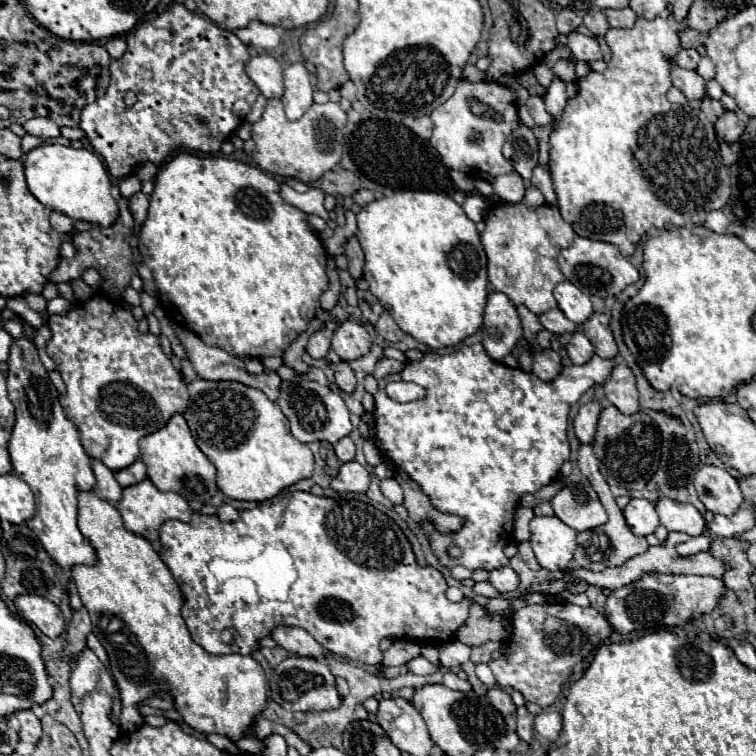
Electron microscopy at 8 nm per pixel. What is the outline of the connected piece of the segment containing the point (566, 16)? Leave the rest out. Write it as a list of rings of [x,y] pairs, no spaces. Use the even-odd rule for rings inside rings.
[[[564,8],[558,16],[556,16],[556,26],[558,26],[558,32],[560,34],[568,34],[570,30],[576,30],[578,26],[582,24],[582,18],[576,16],[572,10]]]

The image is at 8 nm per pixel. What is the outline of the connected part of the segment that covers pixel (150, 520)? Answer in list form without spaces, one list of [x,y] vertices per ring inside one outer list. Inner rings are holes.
[[[148,478],[142,480],[142,482],[138,482],[138,484],[134,484],[134,486],[126,486],[122,490],[122,498],[118,502],[118,512],[120,512],[122,520],[124,520],[126,530],[144,536],[146,540],[156,540],[158,538],[158,530],[160,530],[160,526],[166,520],[182,520],[182,522],[188,522],[190,520],[190,514],[192,514],[188,502],[180,494],[160,492]]]

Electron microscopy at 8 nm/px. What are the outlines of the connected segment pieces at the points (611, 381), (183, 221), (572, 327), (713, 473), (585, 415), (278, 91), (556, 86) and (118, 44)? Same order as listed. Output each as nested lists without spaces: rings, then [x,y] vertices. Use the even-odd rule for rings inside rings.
[[[616,362],[610,378],[602,384],[602,390],[622,414],[638,412],[638,390],[634,384],[634,376],[624,362]]]
[[[182,152],[182,154],[174,156],[164,168],[160,168],[160,172],[156,174],[154,192],[150,196],[148,216],[140,228],[138,250],[144,258],[144,264],[154,274],[154,280],[158,286],[158,296],[162,300],[162,308],[164,308],[166,316],[170,320],[178,322],[182,328],[192,330],[208,346],[218,346],[240,358],[244,358],[244,356],[250,356],[250,358],[282,356],[282,352],[296,340],[296,336],[308,328],[308,322],[314,318],[316,308],[320,304],[320,294],[328,286],[326,250],[324,250],[320,238],[316,236],[316,232],[312,230],[312,226],[308,222],[308,214],[290,206],[288,202],[284,202],[284,198],[280,196],[280,182],[276,178],[272,178],[268,172],[264,172],[256,166],[248,166],[244,162],[226,158],[226,156],[196,156],[190,152]]]
[[[558,308],[548,310],[548,312],[540,314],[540,316],[538,316],[538,320],[540,320],[540,324],[542,324],[546,330],[550,330],[552,334],[576,332],[576,324],[574,324],[574,322],[570,322],[570,320],[562,314],[562,310],[558,310]]]
[[[702,466],[696,472],[694,488],[700,502],[712,514],[732,516],[744,502],[738,480],[718,466]]]
[[[596,400],[580,406],[580,410],[578,410],[576,418],[574,418],[574,432],[576,432],[576,436],[578,436],[580,442],[590,444],[594,440],[600,410],[602,410],[602,406]]]
[[[258,54],[250,58],[246,64],[246,74],[266,98],[280,98],[284,94],[282,66],[276,58],[268,54]]]
[[[554,76],[554,80],[552,80],[552,84],[550,84],[550,88],[548,88],[544,98],[546,98],[546,106],[548,106],[550,114],[554,118],[558,118],[558,114],[562,114],[562,110],[566,106],[566,100],[568,100],[568,96],[566,96],[566,82],[562,78]]]
[[[110,38],[110,40],[106,42],[106,50],[108,50],[108,54],[110,54],[112,58],[120,58],[120,56],[126,52],[126,42],[124,42],[124,38]]]

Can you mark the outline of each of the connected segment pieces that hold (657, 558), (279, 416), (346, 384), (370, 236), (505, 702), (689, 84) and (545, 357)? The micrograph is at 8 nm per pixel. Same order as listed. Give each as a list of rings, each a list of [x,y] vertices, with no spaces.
[[[671,531],[668,536],[668,540],[660,546],[650,546],[646,550],[646,554],[640,554],[640,556],[634,556],[630,558],[628,562],[624,562],[622,566],[614,566],[614,568],[606,568],[602,572],[592,572],[592,570],[586,570],[586,568],[568,568],[562,578],[558,580],[542,580],[542,582],[534,582],[530,584],[530,588],[526,592],[520,592],[520,598],[526,598],[530,594],[544,594],[544,596],[550,596],[550,594],[560,594],[566,590],[568,584],[578,584],[578,582],[586,582],[586,584],[592,584],[592,586],[598,586],[598,588],[608,588],[608,590],[616,590],[616,588],[622,588],[626,584],[632,584],[636,582],[642,574],[706,574],[706,576],[716,576],[716,578],[722,578],[722,574],[726,572],[726,566],[712,558],[708,552],[698,552],[698,554],[692,554],[692,556],[680,556],[676,552],[676,544],[680,544],[687,541],[687,534],[681,532]]]
[[[198,378],[188,386],[188,392],[190,392],[190,406],[184,412],[184,418],[192,430],[192,436],[196,438],[198,448],[216,466],[218,488],[228,498],[262,502],[274,498],[286,486],[312,476],[314,458],[310,448],[292,436],[290,424],[286,416],[278,410],[278,404],[268,400],[260,390],[244,386],[240,382],[210,382]]]
[[[340,362],[340,364],[336,366],[334,378],[336,378],[336,384],[338,384],[338,388],[340,388],[342,392],[346,392],[346,394],[354,392],[354,388],[356,388],[356,374],[354,374],[354,370],[350,368],[348,362]]]
[[[398,190],[388,198],[380,198],[364,206],[356,214],[356,220],[356,236],[366,256],[364,280],[368,282],[368,290],[380,300],[384,310],[392,314],[406,334],[438,350],[456,346],[482,326],[488,296],[486,254],[482,250],[480,234],[474,222],[466,218],[464,210],[450,195],[443,192]]]
[[[490,688],[490,690],[488,690],[488,700],[490,700],[490,704],[502,714],[502,718],[504,718],[504,722],[506,722],[506,730],[508,730],[508,732],[514,732],[514,730],[516,730],[516,718],[514,718],[516,706],[512,704],[510,694],[504,692],[504,690],[500,690],[500,688]]]
[[[674,66],[672,84],[688,98],[688,100],[704,100],[706,98],[706,80],[698,76],[694,70],[684,70]]]
[[[542,350],[542,352],[536,352],[536,354],[534,354],[532,372],[534,372],[540,380],[544,380],[544,382],[554,380],[554,378],[558,376],[558,370],[560,370],[560,368],[562,368],[562,364],[560,364],[558,352],[554,352],[554,350]]]

